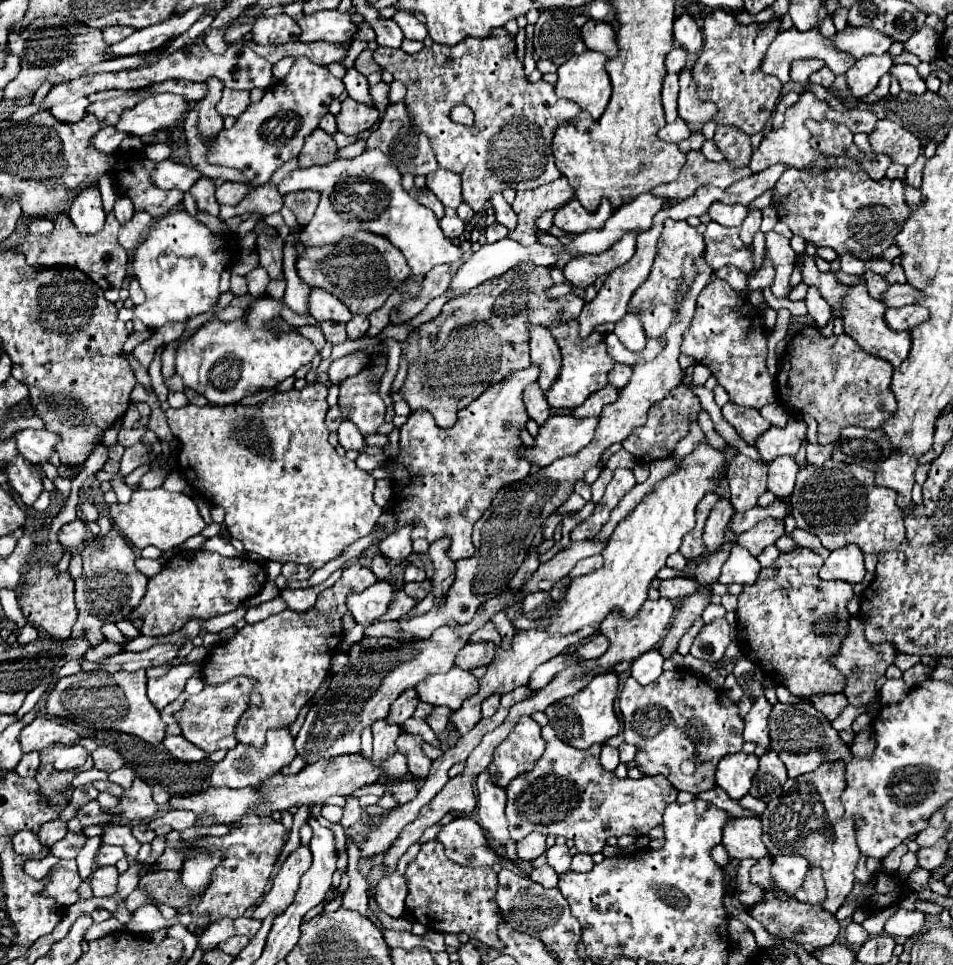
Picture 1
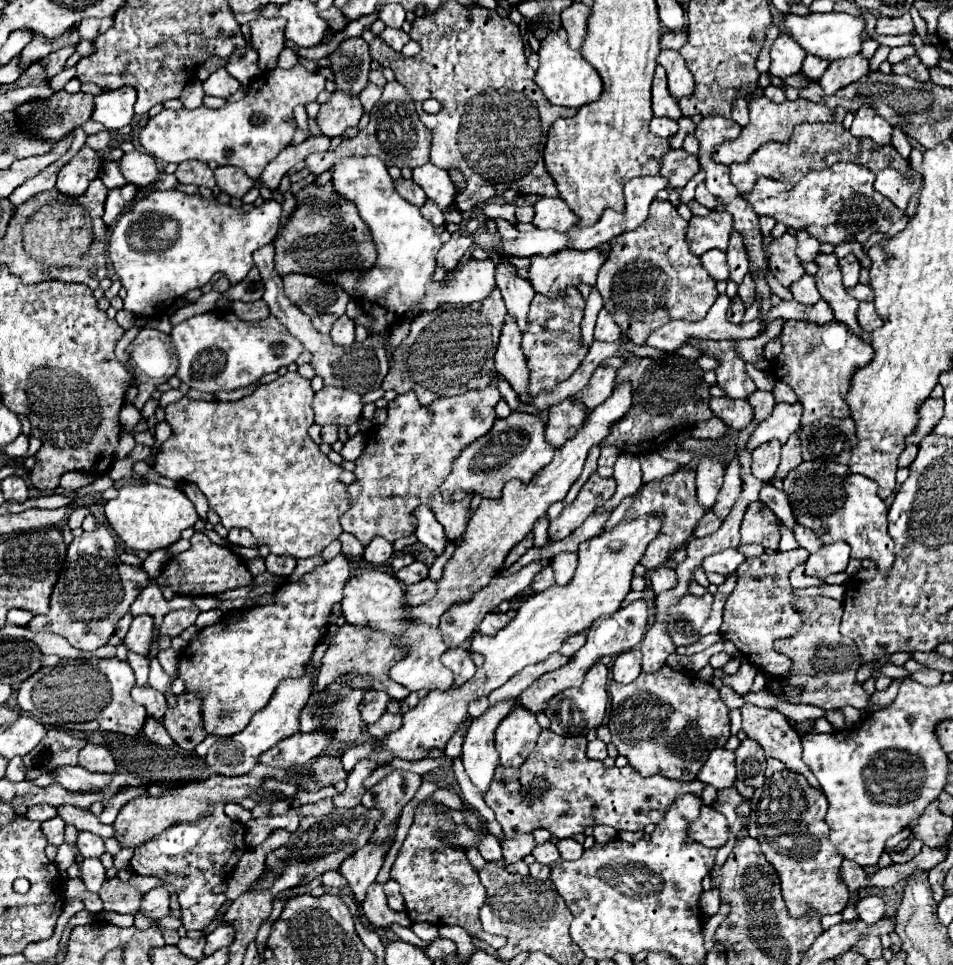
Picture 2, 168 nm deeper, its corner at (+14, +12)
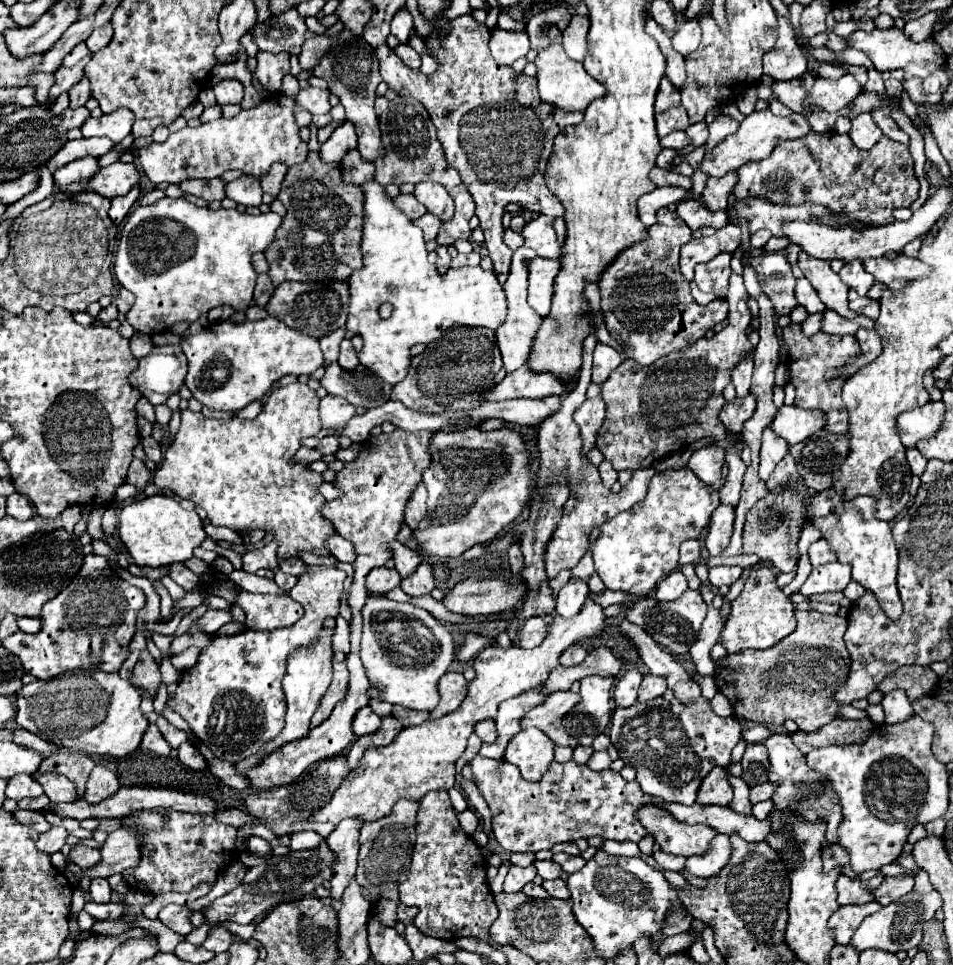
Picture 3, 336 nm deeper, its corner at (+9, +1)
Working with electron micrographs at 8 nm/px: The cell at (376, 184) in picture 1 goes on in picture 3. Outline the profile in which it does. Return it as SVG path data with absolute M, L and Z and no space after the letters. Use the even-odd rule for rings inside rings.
M371 181L361 185L365 191L365 223L363 223L363 269L353 271L349 283L349 315L347 315L347 329L363 337L363 349L359 353L359 363L381 377L385 383L395 385L405 379L407 369L411 365L411 347L419 343L433 343L443 337L443 333L457 325L469 327L489 327L493 331L499 329L499 325L505 321L507 315L507 301L505 291L501 283L497 281L493 271L483 271L481 267L461 267L461 269L449 269L447 273L439 273L435 265L427 261L427 249L425 239L421 235L421 229L417 229L395 205L393 199L389 199L383 191L383 185ZM391 303L393 315L389 319L379 317L379 305Z

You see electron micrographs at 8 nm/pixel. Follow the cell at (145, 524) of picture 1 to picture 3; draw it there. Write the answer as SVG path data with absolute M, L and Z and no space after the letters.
M165 495L147 497L143 503L129 503L119 513L119 537L139 567L163 567L175 561L187 561L205 541L203 521L195 511L185 511L175 499Z

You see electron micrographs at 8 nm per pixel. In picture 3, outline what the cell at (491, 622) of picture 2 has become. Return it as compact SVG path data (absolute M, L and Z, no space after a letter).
M531 617L521 629L519 629L519 641L521 647L525 649L533 649L541 643L541 639L545 639L545 631L549 627L549 619L547 617Z

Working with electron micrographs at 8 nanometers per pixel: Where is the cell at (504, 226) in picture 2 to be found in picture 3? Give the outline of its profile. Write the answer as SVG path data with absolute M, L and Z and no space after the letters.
M519 247L517 251L513 251L511 271L509 271L509 277L503 285L505 295L507 295L507 303L509 303L509 313L507 313L505 323L497 329L497 347L503 355L503 365L507 371L515 371L517 367L527 363L527 357L531 353L531 343L533 343L535 333L541 325L541 319L535 315L535 311L527 303L527 263L533 257L535 257L535 251L529 247Z

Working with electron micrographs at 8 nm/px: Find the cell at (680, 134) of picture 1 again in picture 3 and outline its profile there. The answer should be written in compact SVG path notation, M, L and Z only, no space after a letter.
M673 131L661 139L661 147L669 147L669 149L677 149L677 151L687 145L689 145L689 137L685 135L685 131Z

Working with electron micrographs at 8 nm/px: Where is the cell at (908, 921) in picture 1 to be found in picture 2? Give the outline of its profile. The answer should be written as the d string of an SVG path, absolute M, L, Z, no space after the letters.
M866 896L856 902L856 912L866 924L876 924L886 916L886 902L880 896Z

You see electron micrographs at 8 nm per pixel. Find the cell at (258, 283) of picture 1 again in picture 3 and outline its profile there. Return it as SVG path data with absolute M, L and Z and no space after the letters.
M163 197L149 207L137 207L121 229L119 249L113 263L119 283L135 295L135 305L125 315L127 323L137 333L155 335L167 331L173 323L179 321L195 323L201 315L219 305L231 305L237 311L247 309L253 301L257 279L257 273L251 265L251 255L269 247L279 225L281 217L273 211L253 217L249 213L239 213L237 209L211 211L207 207L197 207L185 199L171 197Z

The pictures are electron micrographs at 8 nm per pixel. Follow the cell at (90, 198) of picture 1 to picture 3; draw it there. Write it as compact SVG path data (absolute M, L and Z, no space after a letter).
M83 157L77 159L73 163L67 163L65 167L55 171L55 185L59 187L59 191L67 191L67 193L77 193L83 191L83 183L87 179L91 179L91 175L95 175L99 171L99 163L95 157Z

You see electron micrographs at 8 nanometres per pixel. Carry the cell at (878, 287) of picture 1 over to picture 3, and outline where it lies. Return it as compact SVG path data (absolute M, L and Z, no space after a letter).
M853 261L853 263L845 263L839 271L839 277L851 287L855 289L859 295L865 295L873 285L875 285L875 277L871 273L865 271L861 261Z

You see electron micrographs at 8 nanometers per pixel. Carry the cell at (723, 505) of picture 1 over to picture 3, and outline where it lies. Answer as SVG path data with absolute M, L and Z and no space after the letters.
M703 447L691 455L689 469L705 483L709 483L715 491L721 489L721 467L725 463L725 449L721 447Z

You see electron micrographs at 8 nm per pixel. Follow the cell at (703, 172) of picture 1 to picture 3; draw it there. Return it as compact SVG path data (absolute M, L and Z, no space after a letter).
M655 167L651 169L649 173L649 179L653 181L655 187L665 187L665 185L675 185L675 187L683 187L683 189L691 189L691 179L689 177L683 177L683 175L677 175L677 173L669 173L661 167Z

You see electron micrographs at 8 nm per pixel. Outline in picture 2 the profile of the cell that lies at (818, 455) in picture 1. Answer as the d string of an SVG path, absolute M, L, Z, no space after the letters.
M792 434L788 442L782 446L782 460L776 470L776 478L784 478L790 470L794 470L802 462L802 448L800 448L800 436Z

